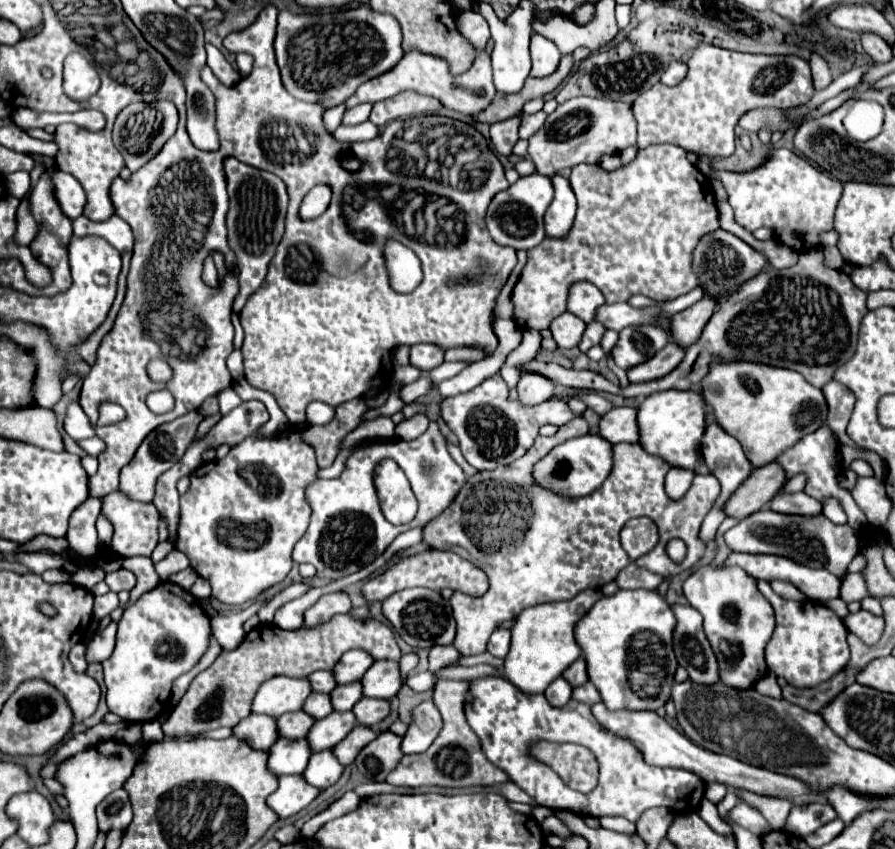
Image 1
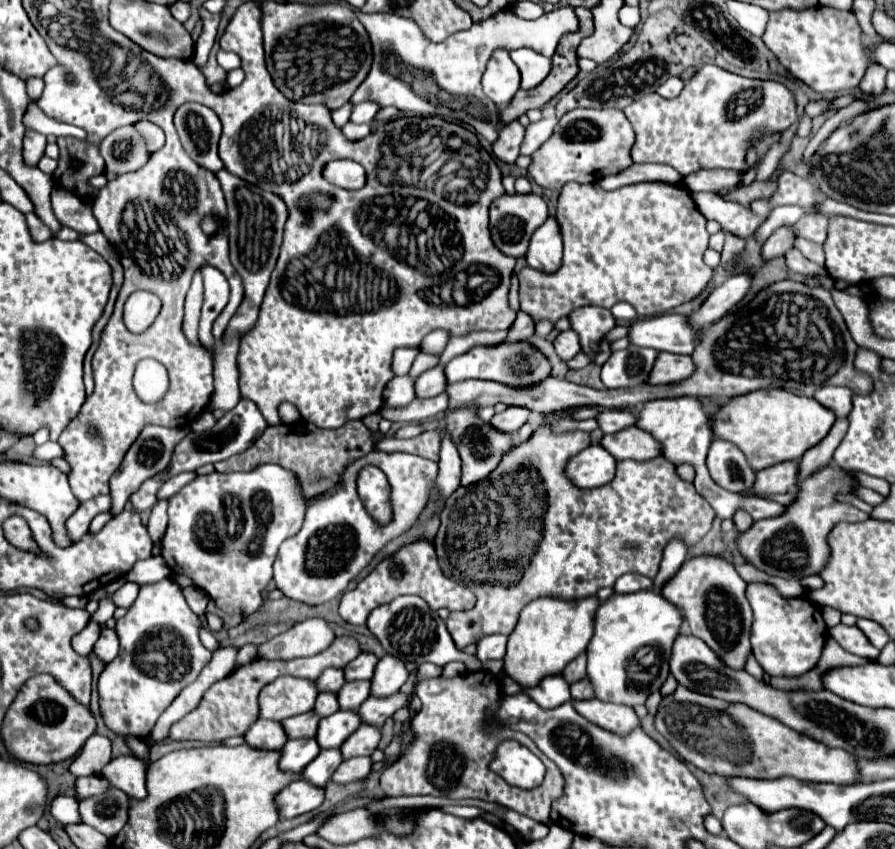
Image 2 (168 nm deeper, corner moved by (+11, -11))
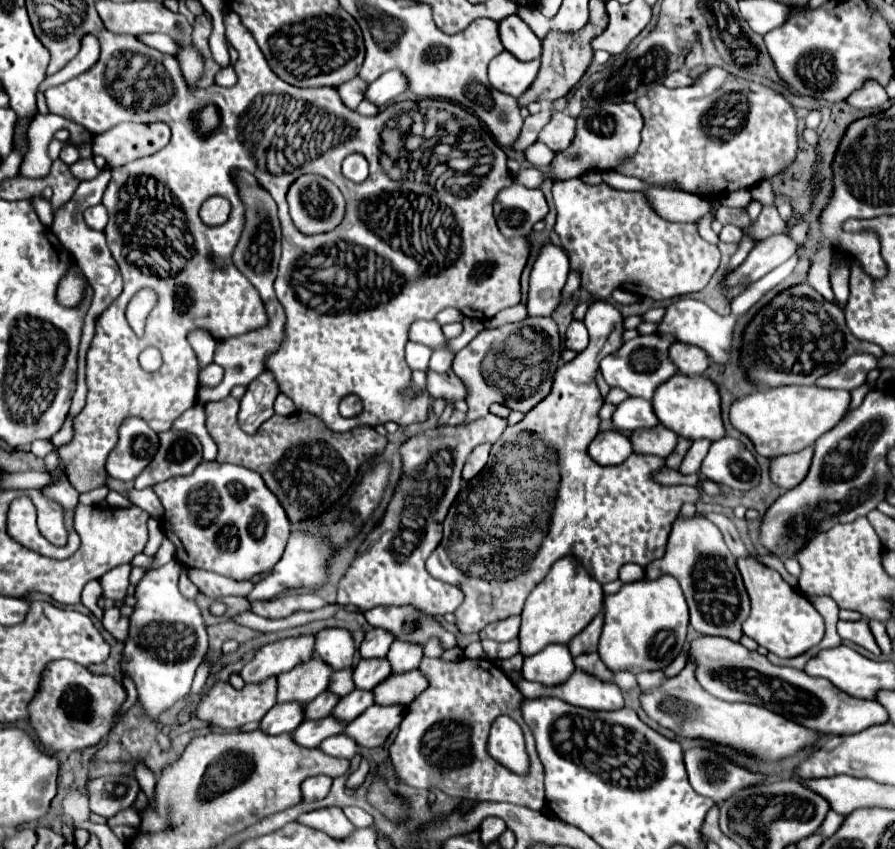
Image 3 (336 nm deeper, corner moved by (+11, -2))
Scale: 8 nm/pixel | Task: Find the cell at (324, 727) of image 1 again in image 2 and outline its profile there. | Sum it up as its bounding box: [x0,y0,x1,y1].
[316,712,360,750]

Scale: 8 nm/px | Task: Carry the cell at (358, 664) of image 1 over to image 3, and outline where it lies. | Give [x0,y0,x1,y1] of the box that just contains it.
[360,629,394,659]

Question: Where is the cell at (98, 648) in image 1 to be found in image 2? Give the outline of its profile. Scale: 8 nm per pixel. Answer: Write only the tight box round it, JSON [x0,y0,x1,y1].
[92,628,118,664]

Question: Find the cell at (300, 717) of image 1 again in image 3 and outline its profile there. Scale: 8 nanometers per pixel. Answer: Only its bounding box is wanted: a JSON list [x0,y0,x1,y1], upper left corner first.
[306,691,340,719]

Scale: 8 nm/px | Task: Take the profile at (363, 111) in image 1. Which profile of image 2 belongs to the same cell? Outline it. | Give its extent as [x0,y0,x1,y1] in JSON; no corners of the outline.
[350,102,380,124]

